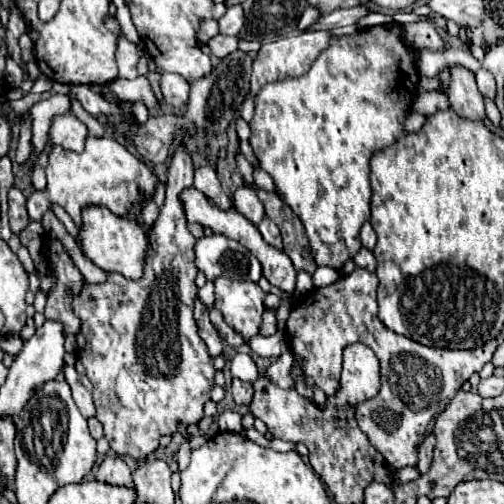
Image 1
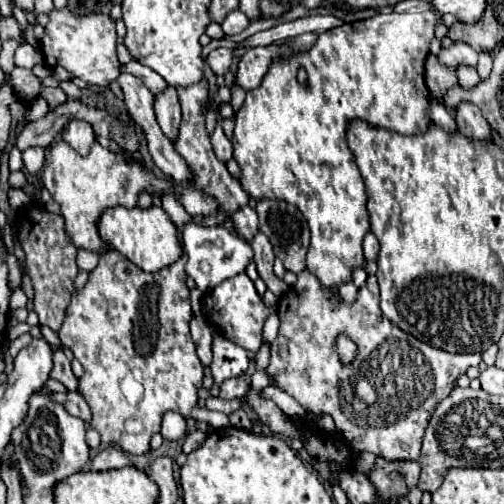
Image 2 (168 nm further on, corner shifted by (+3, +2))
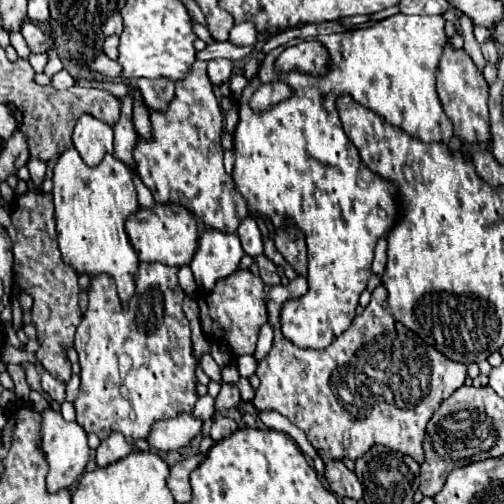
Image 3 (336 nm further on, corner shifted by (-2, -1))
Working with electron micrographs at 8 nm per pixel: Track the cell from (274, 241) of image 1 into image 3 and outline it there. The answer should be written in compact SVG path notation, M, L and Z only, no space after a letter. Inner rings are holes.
M260 254L260 256L256 258L256 264L258 264L258 268L260 268L260 278L262 278L264 284L268 284L268 286L280 284L280 276L278 276L278 272L276 272L276 266L274 266L274 262L272 262L266 254Z

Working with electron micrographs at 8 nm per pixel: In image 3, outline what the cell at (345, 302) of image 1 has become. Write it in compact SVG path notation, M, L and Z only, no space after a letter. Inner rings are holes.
M298 276L288 286L272 286L268 292L268 322L274 328L272 350L264 360L260 360L256 376L260 378L260 388L252 400L256 410L276 410L284 414L292 424L296 424L310 444L320 452L324 462L330 458L352 458L366 454L370 446L380 444L400 454L412 456L418 464L424 462L422 440L426 434L426 424L432 414L440 408L440 404L450 398L466 380L468 366L462 362L454 362L440 354L436 348L412 338L412 330L404 324L396 322L388 310L388 294L380 284L372 292L370 304L364 308L360 316L354 318L350 328L340 334L328 348L324 350L308 350L298 348L294 342L284 338L280 330L280 310L288 300L300 298L308 292L308 280Z

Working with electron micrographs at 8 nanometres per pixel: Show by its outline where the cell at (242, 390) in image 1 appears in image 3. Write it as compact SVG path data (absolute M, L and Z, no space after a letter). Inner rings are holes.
M224 382L222 388L220 388L220 394L216 398L216 410L222 412L222 410L228 410L228 408L236 408L240 404L240 390L236 384L228 384Z

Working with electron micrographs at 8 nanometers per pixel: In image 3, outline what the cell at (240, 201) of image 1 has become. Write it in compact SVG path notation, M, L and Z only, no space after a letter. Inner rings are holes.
M252 216L244 218L242 224L238 226L236 234L240 236L240 242L242 242L242 248L246 254L250 254L252 258L260 256L262 254L262 236L260 236L260 230L258 230L258 224Z

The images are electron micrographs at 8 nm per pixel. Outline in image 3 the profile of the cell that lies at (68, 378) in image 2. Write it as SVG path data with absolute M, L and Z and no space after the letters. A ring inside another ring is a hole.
M28 192L16 198L16 208L12 212L12 226L8 230L14 242L14 270L16 282L22 290L30 292L34 298L32 320L36 324L36 334L40 348L36 352L44 370L48 370L60 382L70 380L70 360L66 358L66 348L72 346L76 326L82 320L78 306L78 272L62 260L58 240L56 240L56 218L52 194Z

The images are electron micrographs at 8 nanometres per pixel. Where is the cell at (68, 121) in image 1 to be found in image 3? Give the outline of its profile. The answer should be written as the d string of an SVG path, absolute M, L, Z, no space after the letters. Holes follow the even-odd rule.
M84 114L76 122L76 128L72 134L74 148L80 152L82 160L88 166L96 166L104 158L104 154L112 152L112 140L114 140L112 126L88 114Z

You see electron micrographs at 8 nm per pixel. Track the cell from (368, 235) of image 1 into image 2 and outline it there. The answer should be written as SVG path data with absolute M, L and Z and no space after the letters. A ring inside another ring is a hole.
M367 233L367 235L365 235L363 249L365 249L367 261L377 261L377 255L379 255L379 241L377 241L377 237L375 237L373 233Z

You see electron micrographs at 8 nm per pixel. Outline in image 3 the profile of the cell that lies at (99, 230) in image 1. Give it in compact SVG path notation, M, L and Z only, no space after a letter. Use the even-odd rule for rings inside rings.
M154 204L152 208L140 208L126 218L126 234L140 258L140 262L160 262L168 266L190 264L196 252L198 228L192 214L180 204Z

